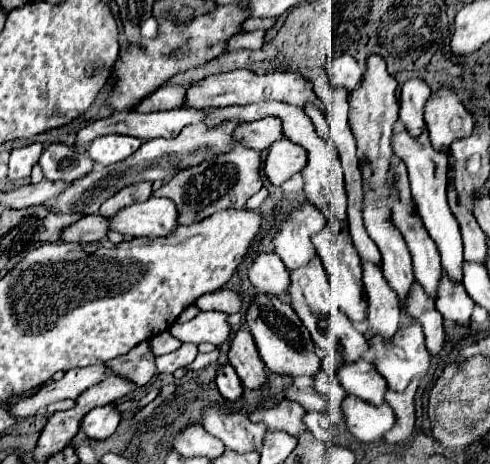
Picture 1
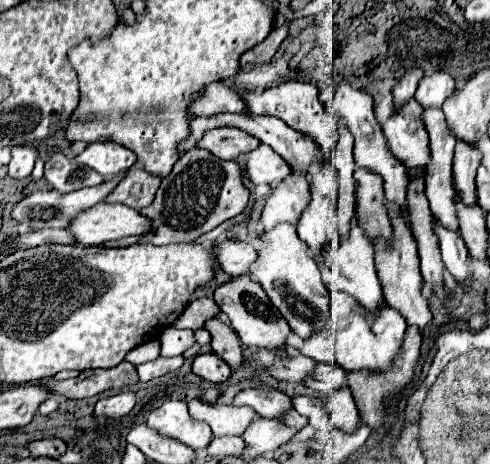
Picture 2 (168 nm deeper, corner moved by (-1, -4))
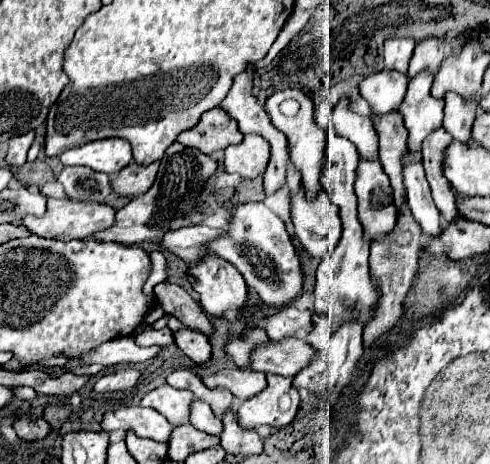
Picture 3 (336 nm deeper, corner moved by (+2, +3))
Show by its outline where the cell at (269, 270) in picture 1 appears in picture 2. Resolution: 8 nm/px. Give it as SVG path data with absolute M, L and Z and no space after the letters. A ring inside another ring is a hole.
M223 238L215 242L215 252L217 252L219 268L229 276L247 274L247 264L255 260L255 248L251 244L231 238Z

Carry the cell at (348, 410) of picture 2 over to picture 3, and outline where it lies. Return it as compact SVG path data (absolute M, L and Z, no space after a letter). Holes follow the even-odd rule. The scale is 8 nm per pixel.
M284 339L272 341L268 345L258 347L252 353L252 369L262 373L276 373L282 377L294 377L302 369L306 369L316 357L316 349L304 339Z

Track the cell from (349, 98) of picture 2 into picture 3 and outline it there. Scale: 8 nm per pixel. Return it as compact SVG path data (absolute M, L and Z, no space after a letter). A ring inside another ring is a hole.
M344 95L334 107L334 129L340 137L350 139L362 159L376 161L378 159L378 133L368 115L358 115L350 107L350 97Z

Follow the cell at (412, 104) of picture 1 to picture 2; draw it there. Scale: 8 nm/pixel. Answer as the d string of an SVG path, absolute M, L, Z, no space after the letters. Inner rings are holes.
M405 68L403 76L399 78L399 82L393 86L393 98L395 98L395 106L399 108L399 104L405 104L407 100L413 98L415 88L419 84L419 80L423 78L423 70L421 68Z

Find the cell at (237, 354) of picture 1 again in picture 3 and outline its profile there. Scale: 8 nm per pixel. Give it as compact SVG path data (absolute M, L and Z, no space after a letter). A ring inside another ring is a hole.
M164 281L164 283L158 283L154 287L154 293L156 293L158 305L166 313L180 319L186 327L196 329L196 331L200 331L204 335L214 333L214 325L210 323L210 319L204 313L202 305L196 299L192 299L186 289L182 289L180 285L172 285L172 283Z

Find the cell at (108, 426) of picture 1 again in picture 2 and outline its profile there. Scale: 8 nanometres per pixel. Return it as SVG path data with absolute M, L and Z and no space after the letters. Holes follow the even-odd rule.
M119 392L115 396L103 396L95 404L95 416L121 418L135 406L135 392Z

